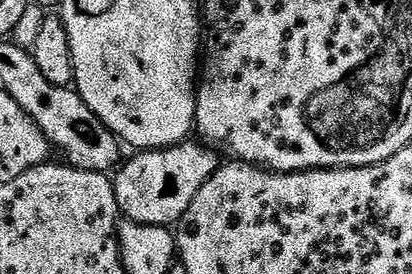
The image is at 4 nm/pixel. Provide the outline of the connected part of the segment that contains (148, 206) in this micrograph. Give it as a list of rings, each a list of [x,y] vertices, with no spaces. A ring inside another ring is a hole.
[[[192,139],[179,145],[171,145],[168,149],[146,149],[132,156],[136,157],[130,158],[129,161],[127,158],[115,170],[112,186],[121,214],[127,220],[139,225],[175,226],[182,219],[182,215],[186,215],[190,203],[194,203],[194,195],[198,195],[198,191],[202,191],[202,187],[215,175],[216,170],[222,164],[221,158],[216,158],[218,153],[215,148],[197,143]]]

